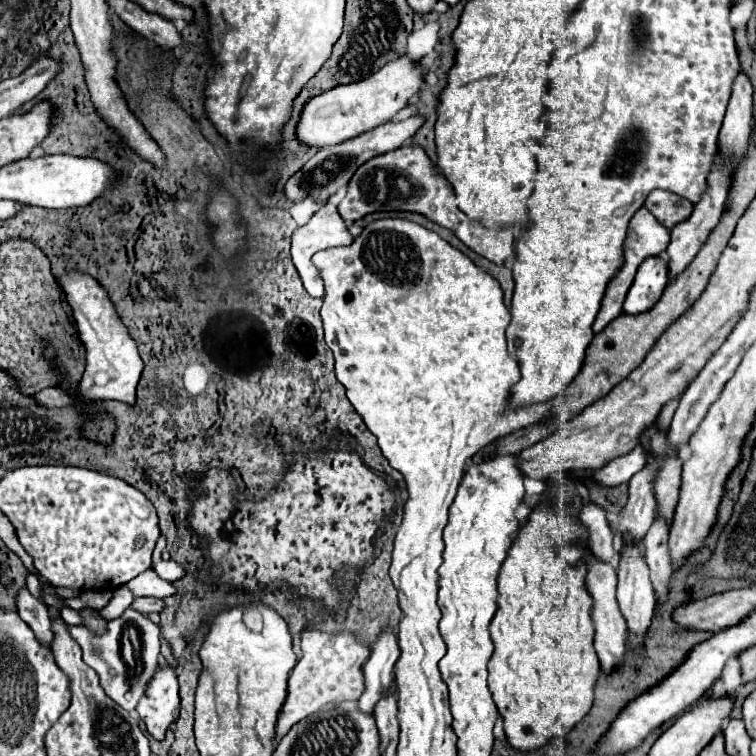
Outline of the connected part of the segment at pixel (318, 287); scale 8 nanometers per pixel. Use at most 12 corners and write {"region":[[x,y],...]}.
{"region":[[325,203],[291,239],[311,297],[323,297],[313,253],[353,241],[337,205]]}

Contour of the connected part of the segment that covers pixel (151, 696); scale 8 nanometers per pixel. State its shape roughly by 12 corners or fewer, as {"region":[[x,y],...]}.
{"region":[[159,667],[137,705],[151,737],[179,717],[179,685]]}

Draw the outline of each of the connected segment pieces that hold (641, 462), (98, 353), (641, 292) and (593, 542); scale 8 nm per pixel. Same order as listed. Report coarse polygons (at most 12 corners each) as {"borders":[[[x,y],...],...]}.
{"borders":[[[637,445],[597,469],[595,481],[609,487],[627,483],[647,463]],[[85,273],[61,287],[87,367],[83,399],[133,403],[143,361],[107,293]],[[649,257],[639,265],[623,311],[649,311],[663,295],[667,259]],[[599,505],[581,509],[589,531],[587,541],[595,557],[611,561],[615,533]]]}

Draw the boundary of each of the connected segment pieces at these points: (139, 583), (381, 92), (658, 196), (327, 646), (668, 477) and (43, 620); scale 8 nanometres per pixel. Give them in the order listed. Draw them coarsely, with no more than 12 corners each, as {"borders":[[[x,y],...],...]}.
{"borders":[[[147,569],[125,587],[133,597],[159,597],[175,593],[153,569]],[[407,55],[303,105],[295,135],[327,147],[389,121],[425,71]],[[653,191],[645,207],[667,229],[685,221],[691,201]],[[305,629],[275,745],[325,705],[357,701],[369,649]],[[665,461],[655,483],[657,513],[673,519],[681,461]],[[27,589],[19,591],[19,617],[37,641],[51,649],[47,607]]]}

